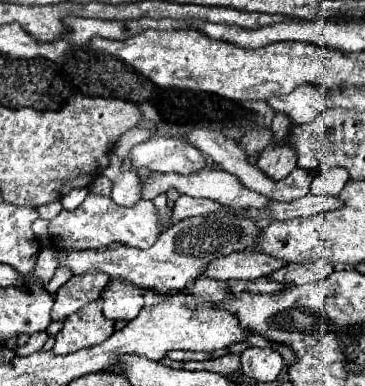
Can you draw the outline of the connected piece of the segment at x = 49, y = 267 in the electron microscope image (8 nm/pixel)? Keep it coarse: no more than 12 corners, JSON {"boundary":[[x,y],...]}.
{"boundary":[[52,249],[38,255],[38,279],[48,283],[58,269]]}

